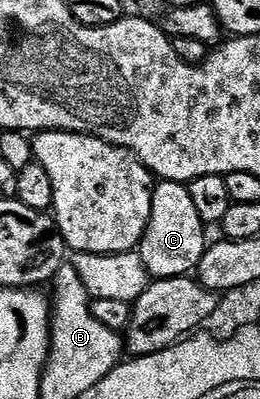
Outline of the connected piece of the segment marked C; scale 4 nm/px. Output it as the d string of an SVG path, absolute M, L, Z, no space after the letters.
M161 180L154 187L151 218L139 245L143 266L147 266L150 277L166 280L196 273L207 247L205 232L207 225L199 218L199 210L195 210L188 187L174 180Z

